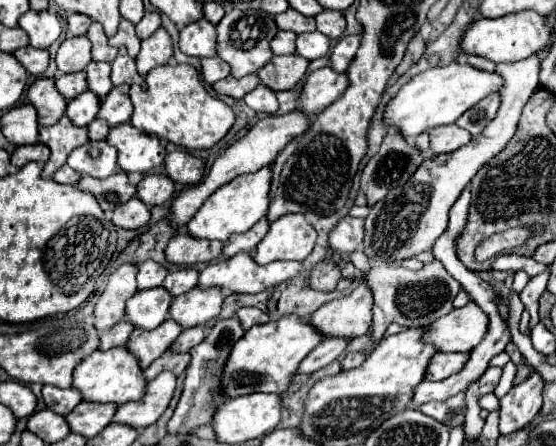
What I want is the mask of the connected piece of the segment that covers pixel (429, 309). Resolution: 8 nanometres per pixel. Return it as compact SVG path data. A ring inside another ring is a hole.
M431 261L417 271L379 263L379 265L373 265L371 271L367 273L367 283L375 297L373 331L371 331L373 345L363 347L361 349L363 355L369 355L381 343L381 339L385 337L385 329L391 323L399 323L405 327L421 327L421 325L425 327L425 325L431 325L435 319L447 315L453 309L455 295L461 291L459 281L455 281L439 261Z

